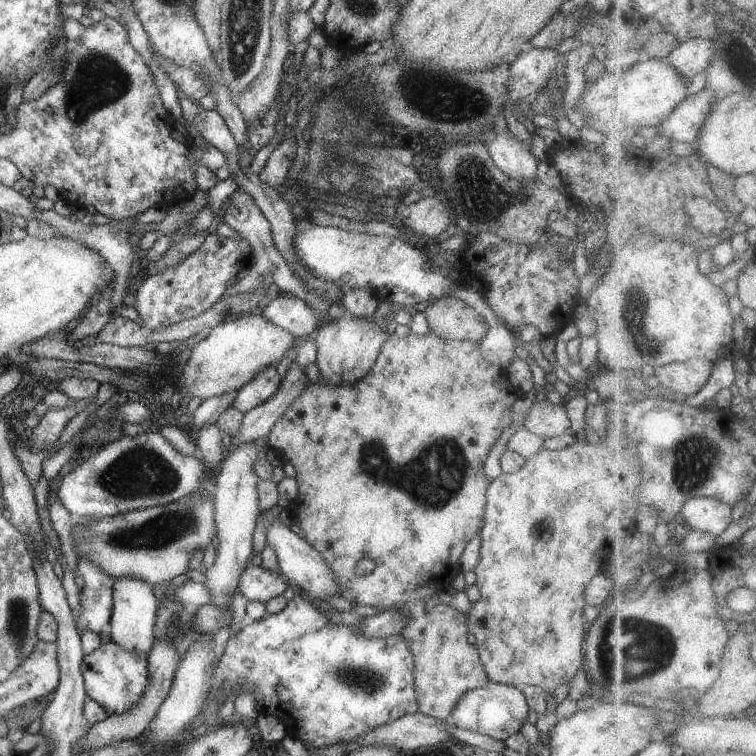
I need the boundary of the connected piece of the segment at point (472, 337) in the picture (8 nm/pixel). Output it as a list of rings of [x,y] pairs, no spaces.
[[[448,296],[425,310],[429,330],[443,339],[480,343],[488,323],[467,302]]]

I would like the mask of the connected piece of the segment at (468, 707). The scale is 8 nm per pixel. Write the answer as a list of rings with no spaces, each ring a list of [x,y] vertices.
[[[489,680],[486,688],[466,691],[458,704],[455,704],[452,724],[467,731],[476,731],[498,742],[504,742],[511,734],[518,733],[522,724],[528,722],[526,719],[528,708],[524,693],[519,687]]]

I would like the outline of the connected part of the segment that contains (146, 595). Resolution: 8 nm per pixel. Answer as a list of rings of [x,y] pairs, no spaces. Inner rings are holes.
[[[120,577],[113,584],[113,605],[110,617],[110,636],[113,643],[119,644],[124,650],[134,651],[142,657],[148,656],[155,643],[155,620],[157,617],[158,599],[154,597],[154,586],[140,579]]]

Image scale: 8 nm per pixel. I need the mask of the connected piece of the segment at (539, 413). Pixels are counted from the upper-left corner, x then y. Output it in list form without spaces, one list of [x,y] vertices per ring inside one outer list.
[[[540,396],[527,412],[523,427],[531,433],[541,436],[544,440],[554,438],[570,432],[570,421],[566,415],[566,409],[563,405],[553,404],[547,398]]]

